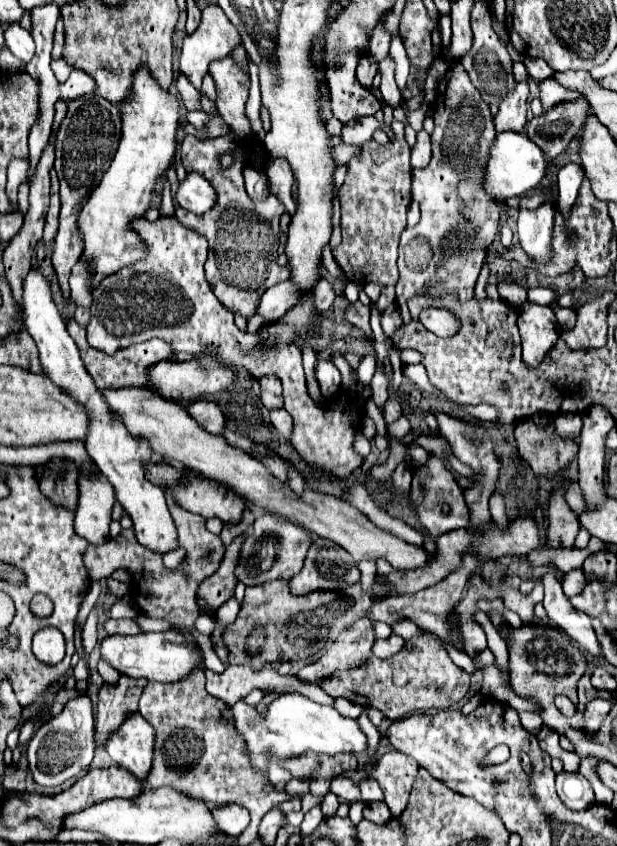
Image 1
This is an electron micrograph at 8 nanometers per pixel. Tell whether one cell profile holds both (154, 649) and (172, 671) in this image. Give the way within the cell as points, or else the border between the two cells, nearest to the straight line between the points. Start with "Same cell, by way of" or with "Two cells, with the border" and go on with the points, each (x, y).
Same cell, by way of (171, 664)

